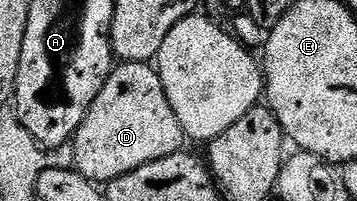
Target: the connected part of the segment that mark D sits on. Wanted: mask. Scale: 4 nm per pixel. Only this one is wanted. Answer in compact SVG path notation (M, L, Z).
M149 63L114 66L99 97L89 106L71 140L76 170L98 185L108 185L151 161L182 150L183 132L163 89L163 81Z

